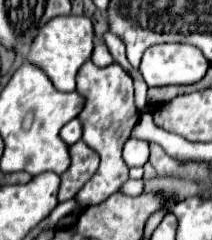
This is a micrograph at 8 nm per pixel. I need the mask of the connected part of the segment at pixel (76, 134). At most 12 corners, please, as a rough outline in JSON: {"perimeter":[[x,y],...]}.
{"perimeter":[[72,119],[60,131],[64,143],[70,145],[82,139],[80,121]]}

